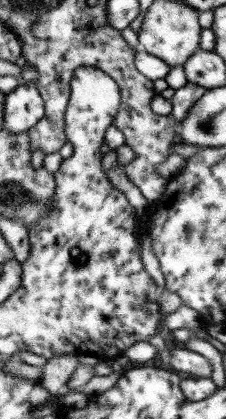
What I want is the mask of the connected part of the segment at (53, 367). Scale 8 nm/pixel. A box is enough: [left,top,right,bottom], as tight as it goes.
[41,355,79,397]

